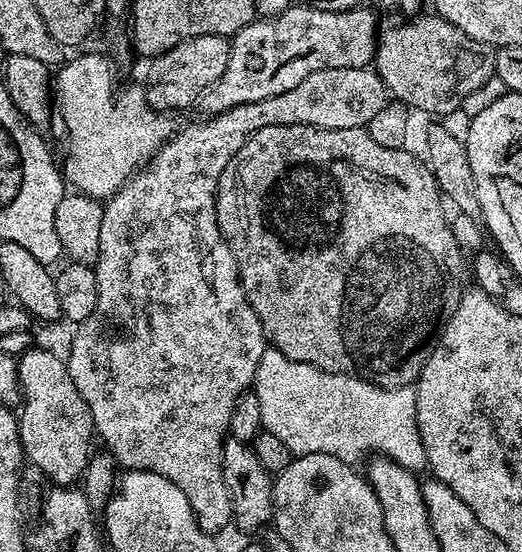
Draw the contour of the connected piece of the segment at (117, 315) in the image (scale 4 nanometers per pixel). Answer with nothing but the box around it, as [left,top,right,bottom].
[65,68,388,535]

